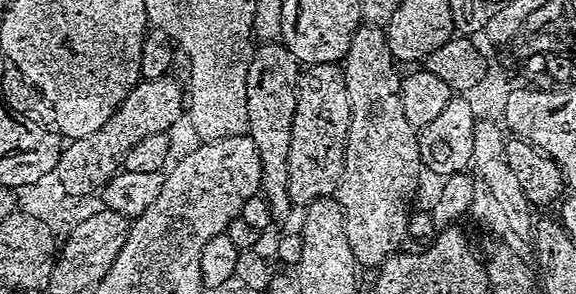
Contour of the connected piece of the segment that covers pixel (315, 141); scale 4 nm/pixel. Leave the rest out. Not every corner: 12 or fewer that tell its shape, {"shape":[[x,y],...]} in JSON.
{"shape":[[338,64],[299,75],[288,192],[338,189],[350,133]]}

